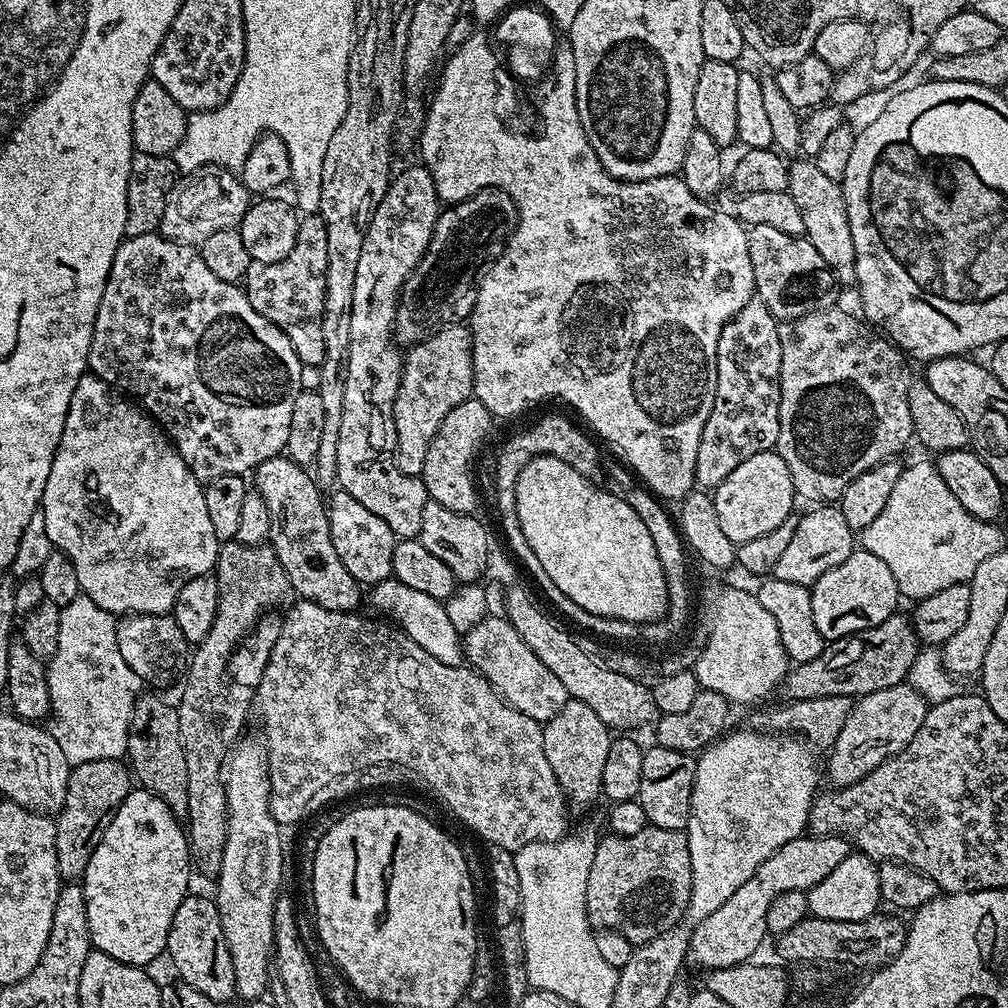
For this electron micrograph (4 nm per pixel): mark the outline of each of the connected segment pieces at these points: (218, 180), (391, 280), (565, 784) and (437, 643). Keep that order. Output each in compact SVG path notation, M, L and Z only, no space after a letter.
M206 167L181 175L166 198L166 210L160 219L159 233L179 244L199 246L218 230L240 225L250 203L248 188L235 171Z
M423 166L404 168L391 177L382 202L370 218L370 226L364 231L362 255L358 257L358 275L354 278L354 306L350 306L350 358L346 362L346 391L342 397L342 426L338 426L338 474L339 487L350 498L358 498L370 514L378 514L386 526L400 540L419 537L422 526L422 510L428 504L428 491L423 479L407 476L396 465L396 435L394 434L394 398L398 398L398 386L404 369L404 356L394 339L396 301L406 278L418 266L422 254L430 246L436 219L442 211L442 201L434 190L434 180Z
M569 698L566 706L547 720L543 729L546 762L550 762L550 770L554 770L554 778L558 778L565 797L573 805L592 804L601 799L602 769L606 767L606 754L610 754L610 742L614 739L602 718L586 702Z
M389 578L383 580L371 589L372 600L388 612L387 619L401 632L407 634L426 654L438 658L446 666L461 667L462 664L462 636L454 630L453 623L447 617L447 610L441 601L435 600L419 590L412 590L402 582Z

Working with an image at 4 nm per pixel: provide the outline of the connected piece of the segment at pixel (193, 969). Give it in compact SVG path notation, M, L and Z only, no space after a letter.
M189 894L178 906L178 910L174 910L166 956L167 959L172 959L172 964L183 983L194 986L194 990L206 994L206 998L210 998L216 1005L224 1006L228 999L236 996L234 958L230 954L226 934L222 934L222 918L211 895Z

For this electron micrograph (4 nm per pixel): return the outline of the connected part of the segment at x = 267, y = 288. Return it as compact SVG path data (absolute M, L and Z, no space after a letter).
M318 214L303 217L298 226L298 242L294 242L294 250L282 258L282 262L258 262L254 260L243 278L242 287L248 295L250 306L262 314L286 338L290 338L290 346L294 346L294 354L298 354L300 363L319 368L322 358L326 358L326 342L322 342L322 310L326 306L326 222Z

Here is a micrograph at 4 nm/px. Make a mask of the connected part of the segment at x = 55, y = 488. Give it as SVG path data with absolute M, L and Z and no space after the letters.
M85 374L78 382L78 386L74 386L74 398L70 398L70 410L66 410L66 426L62 426L62 438L58 442L54 462L50 466L50 478L46 478L42 511L46 522L46 534L50 538L53 549L57 552L64 552L70 558L70 562L74 562L74 571L78 574L78 586L81 593L89 596L94 602L98 602L102 610L113 614L162 615L171 613L182 586L186 586L186 582L194 578L209 575L215 569L216 560L220 556L222 542L214 534L214 525L210 522L206 511L204 485L194 478L194 474L190 474L186 462L182 462L178 450L168 439L164 429L147 412L141 410L135 403L129 402L123 395L113 391L105 380L99 380L91 374Z

